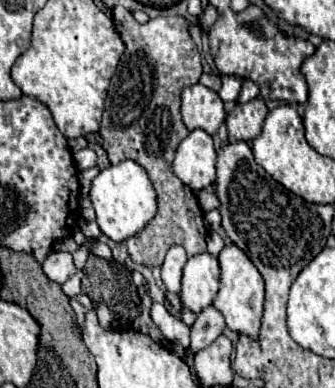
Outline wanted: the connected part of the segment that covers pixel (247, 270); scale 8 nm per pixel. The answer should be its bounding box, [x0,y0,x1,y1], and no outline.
[213,245,265,339]

